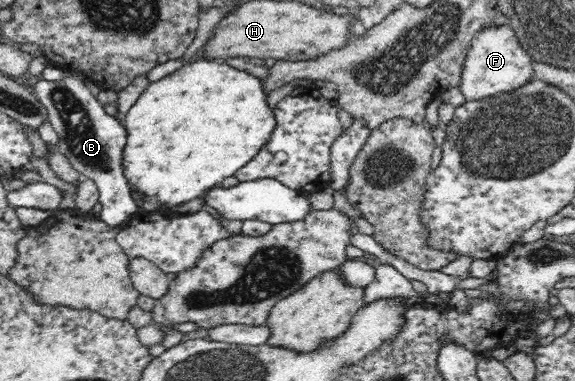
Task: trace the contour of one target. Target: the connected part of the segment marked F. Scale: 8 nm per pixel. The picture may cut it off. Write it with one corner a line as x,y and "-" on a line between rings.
489,24
474,33
471,40
462,74
460,75
459,89
466,100
483,100
487,96
505,93
523,86
533,77
531,68
531,54
519,43
519,38
511,24

